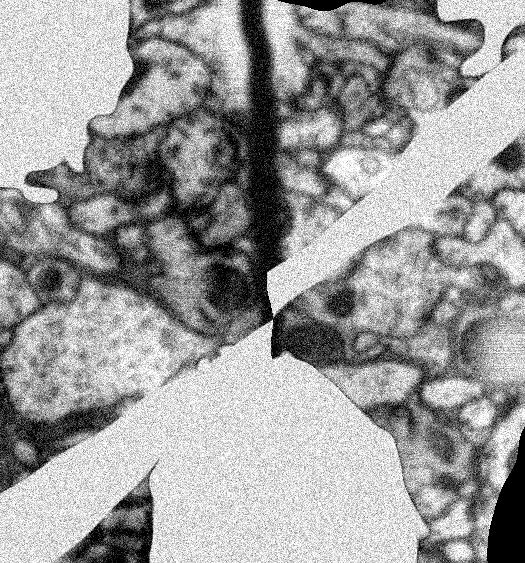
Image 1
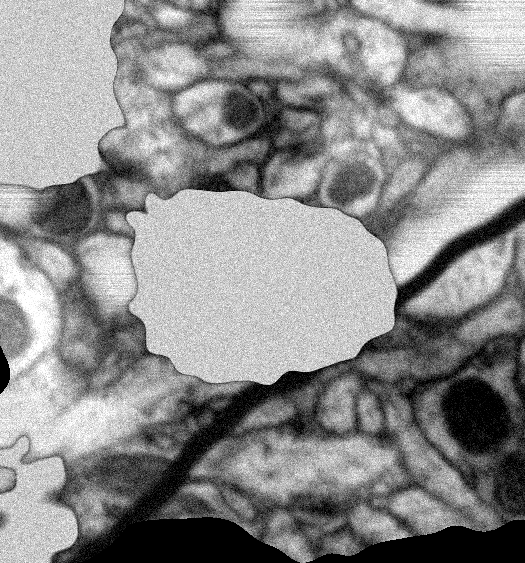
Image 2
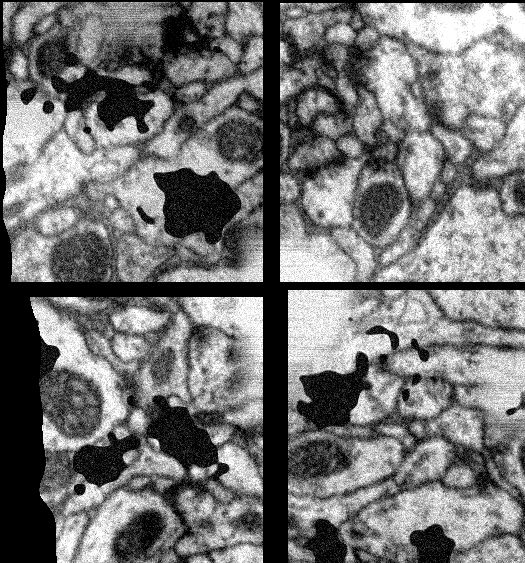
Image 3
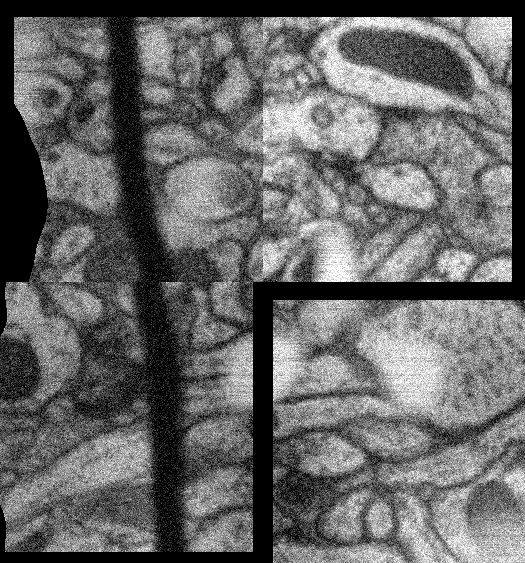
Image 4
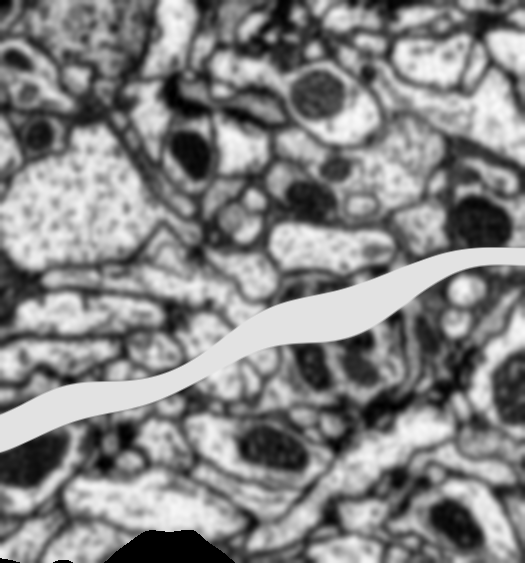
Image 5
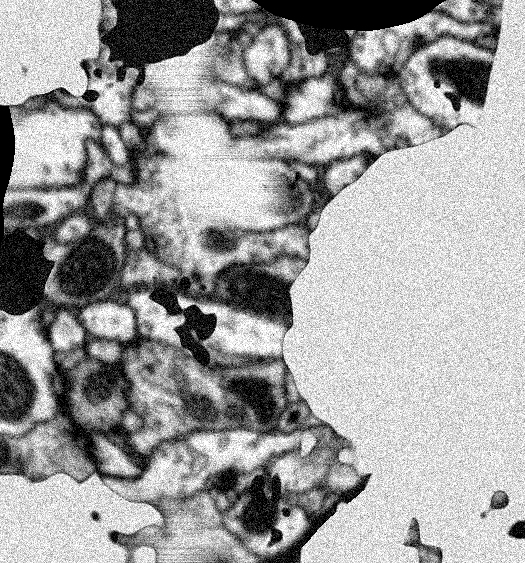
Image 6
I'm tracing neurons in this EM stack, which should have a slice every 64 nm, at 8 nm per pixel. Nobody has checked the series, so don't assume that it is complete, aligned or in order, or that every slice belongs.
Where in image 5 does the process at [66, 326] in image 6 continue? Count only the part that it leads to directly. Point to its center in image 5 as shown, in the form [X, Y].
[453, 325]

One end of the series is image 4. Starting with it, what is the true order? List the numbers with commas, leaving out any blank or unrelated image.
4, 2, 6, 1, 3, 5

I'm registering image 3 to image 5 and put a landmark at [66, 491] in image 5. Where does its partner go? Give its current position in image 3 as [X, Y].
[524, 509]

